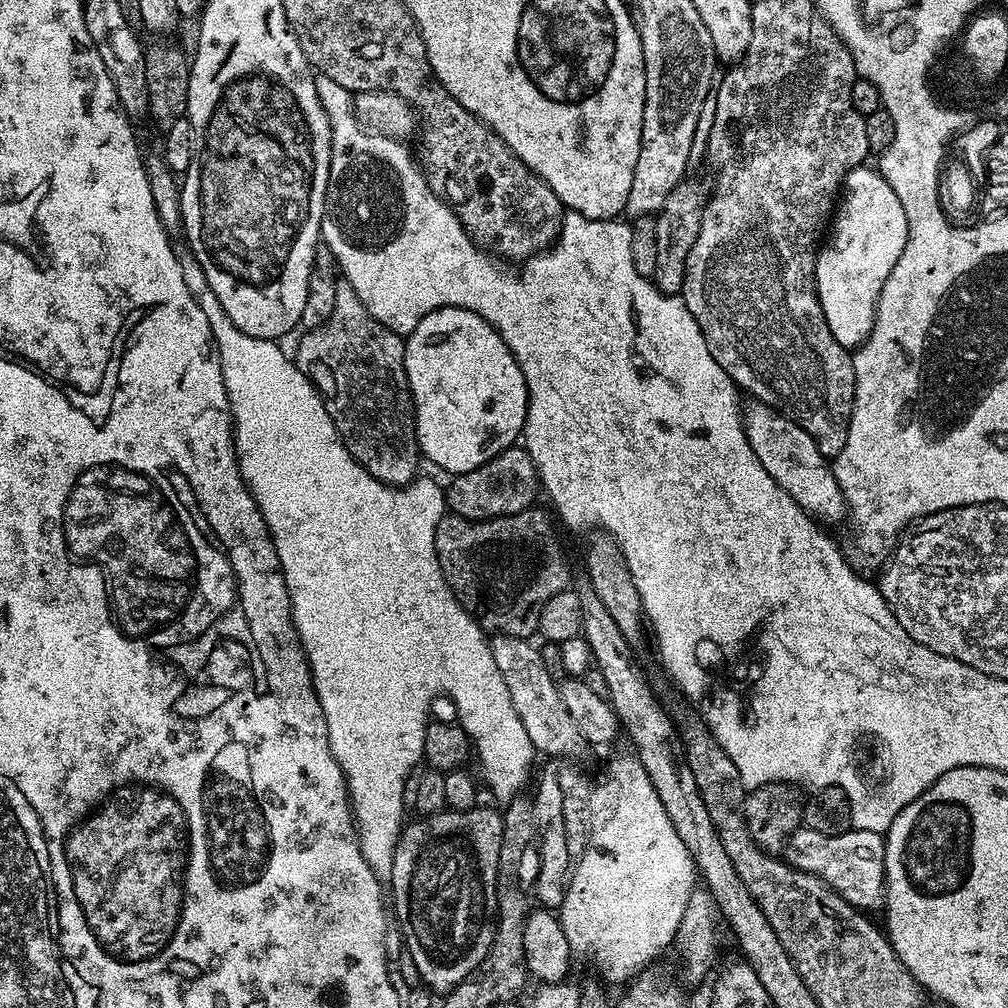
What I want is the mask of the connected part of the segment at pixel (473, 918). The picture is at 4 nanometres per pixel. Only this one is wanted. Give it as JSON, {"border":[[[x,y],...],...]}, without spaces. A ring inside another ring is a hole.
{"border":[[[483,806],[471,808],[451,818],[453,820],[416,818],[420,820],[413,824],[412,821],[405,823],[394,846],[390,877],[390,908],[395,923],[396,920],[400,923],[398,931],[403,947],[413,959],[421,981],[436,994],[447,994],[463,984],[490,950],[496,919],[496,875],[504,829],[503,815],[497,809],[495,812]]]}

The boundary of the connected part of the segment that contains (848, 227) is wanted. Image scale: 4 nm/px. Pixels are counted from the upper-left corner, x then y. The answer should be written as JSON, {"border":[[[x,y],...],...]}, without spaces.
{"border":[[[868,167],[849,168],[844,176],[842,199],[835,205],[830,220],[832,237],[825,248],[823,245],[817,251],[814,265],[814,289],[826,326],[830,326],[830,334],[838,338],[841,346],[849,350],[859,348],[872,333],[872,327],[876,325],[876,299],[882,294],[882,286],[886,286],[886,278],[890,278],[890,270],[894,270],[894,260],[902,258],[902,250],[908,241],[906,210],[902,210],[898,194],[890,190],[890,182],[886,182],[875,167]]]}

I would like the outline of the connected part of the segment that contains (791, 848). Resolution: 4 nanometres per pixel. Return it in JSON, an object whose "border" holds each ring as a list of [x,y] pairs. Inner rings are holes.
{"border":[[[803,826],[792,835],[786,849],[786,859],[793,868],[814,874],[831,886],[847,904],[857,910],[883,909],[886,904],[884,883],[885,837],[878,832],[853,828],[846,834],[818,834]]]}

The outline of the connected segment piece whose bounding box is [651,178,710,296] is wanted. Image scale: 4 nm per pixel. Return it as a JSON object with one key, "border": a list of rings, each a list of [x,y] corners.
{"border":[[[685,178],[670,190],[666,202],[656,216],[658,258],[651,279],[656,287],[668,296],[677,295],[683,289],[686,278],[686,258],[690,250],[694,250],[694,242],[698,242],[698,230],[702,230],[702,214],[704,207],[708,205],[709,195],[709,185],[704,185],[700,180]]]}

